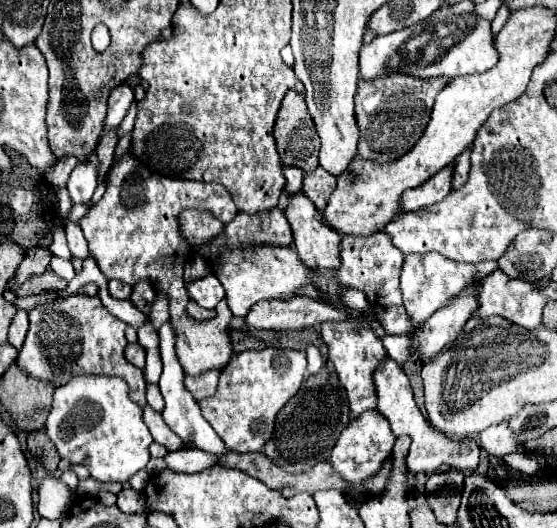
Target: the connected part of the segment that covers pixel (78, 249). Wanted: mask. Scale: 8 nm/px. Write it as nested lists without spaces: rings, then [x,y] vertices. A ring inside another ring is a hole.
[[[64,221],[64,229],[66,229],[66,237],[68,237],[68,247],[72,251],[72,257],[78,257],[78,259],[86,259],[90,255],[88,251],[88,243],[82,235],[82,229],[78,223],[72,223],[72,221]]]

